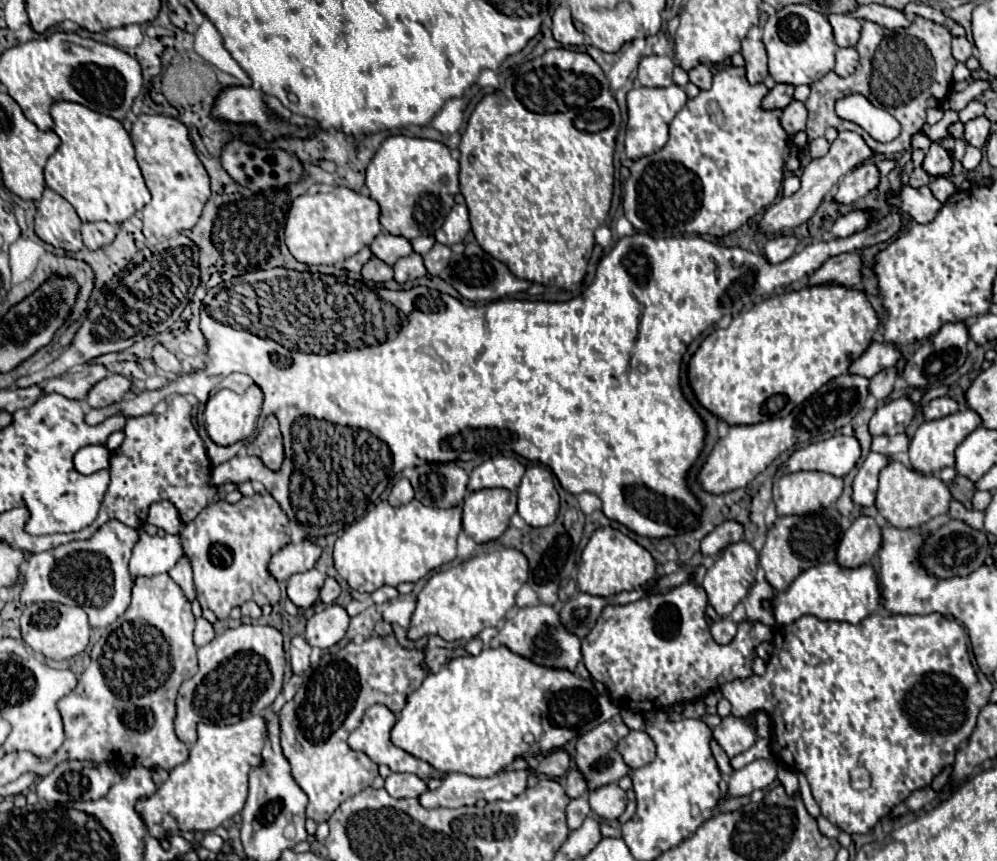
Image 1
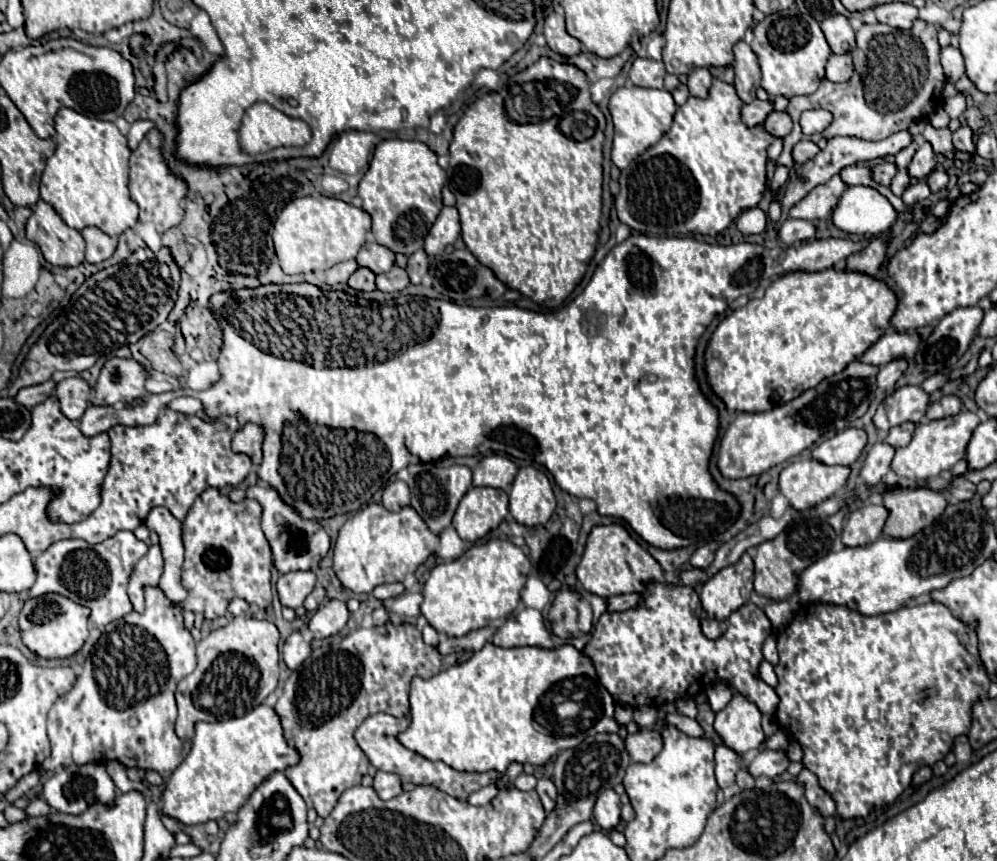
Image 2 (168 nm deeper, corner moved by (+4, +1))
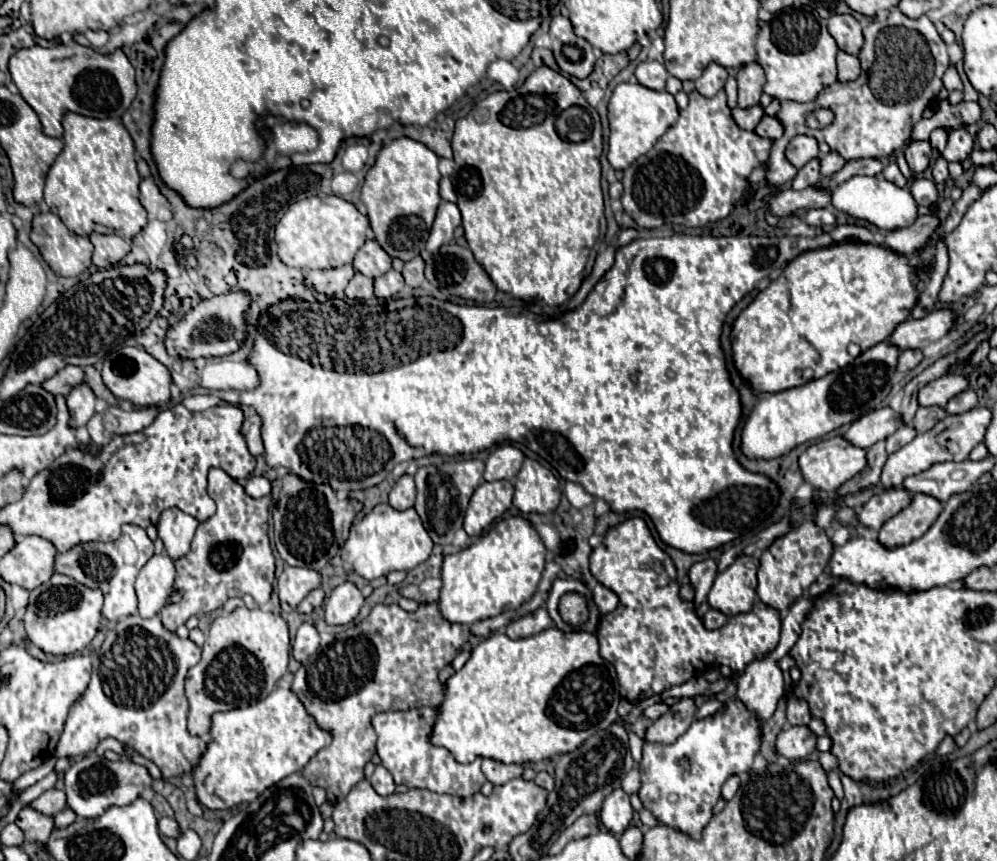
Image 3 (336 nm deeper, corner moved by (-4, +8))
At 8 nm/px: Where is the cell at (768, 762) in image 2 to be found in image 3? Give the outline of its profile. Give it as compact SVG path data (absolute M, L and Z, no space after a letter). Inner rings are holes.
M794 726L778 734L776 738L776 754L788 760L804 760L814 752L816 736L806 726Z

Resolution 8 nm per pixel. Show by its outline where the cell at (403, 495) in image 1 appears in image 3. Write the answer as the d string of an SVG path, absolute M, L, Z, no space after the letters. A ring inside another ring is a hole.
M406 474L390 490L390 506L396 510L406 510L414 506L414 498L416 498L416 486L412 476Z

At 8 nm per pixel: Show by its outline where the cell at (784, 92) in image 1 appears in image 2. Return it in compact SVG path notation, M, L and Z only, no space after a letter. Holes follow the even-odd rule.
M754 99L750 105L744 105L742 107L742 121L748 127L756 127L756 125L760 125L766 119L766 115L770 111L772 111L772 103L770 101Z

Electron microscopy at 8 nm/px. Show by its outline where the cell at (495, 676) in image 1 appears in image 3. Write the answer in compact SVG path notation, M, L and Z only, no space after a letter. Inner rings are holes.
M548 628L536 636L528 636L528 638L520 638L520 640L510 640L506 634L502 632L496 632L492 634L490 638L482 640L474 650L472 650L472 658L464 664L462 670L454 672L446 684L444 684L444 700L442 704L438 706L438 714L436 714L436 722L434 722L434 728L430 732L430 742L434 746L442 746L446 750L452 752L452 756L466 764L466 762L474 762L476 756L482 756L482 758L492 758L492 760L498 760L498 762L504 762L504 764L510 764L510 762L518 762L518 764L528 764L528 762L540 762L540 760L546 760L546 758L552 758L556 754L562 754L562 752L568 752L568 750L576 750L576 746L580 746L584 740L588 740L592 734L596 734L598 730L604 730L608 728L610 724L614 724L620 716L616 712L620 704L620 692L618 692L618 680L616 680L616 672L612 668L610 662L604 662L602 656L600 656L600 650L598 650L598 640L594 634L590 632L560 632L558 628ZM594 694L600 704L598 706L588 706L586 708L580 708L578 712L570 712L568 704L570 702L576 702L578 706L582 706L582 700L586 696Z

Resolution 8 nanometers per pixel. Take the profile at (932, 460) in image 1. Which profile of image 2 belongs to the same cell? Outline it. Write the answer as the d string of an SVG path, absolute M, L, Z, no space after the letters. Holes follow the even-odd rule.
M960 411L958 415L946 417L946 419L918 423L912 441L906 447L896 449L890 469L900 477L900 481L908 481L908 483L924 481L928 477L936 477L942 471L952 469L966 455L968 441L972 437L974 429L978 427L978 423L980 423L980 419L972 411Z

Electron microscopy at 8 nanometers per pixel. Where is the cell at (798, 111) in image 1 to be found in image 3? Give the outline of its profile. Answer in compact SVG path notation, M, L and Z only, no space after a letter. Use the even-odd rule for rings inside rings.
M764 116L760 120L760 124L756 126L756 134L760 136L768 136L772 140L778 140L784 134L784 126L776 116Z

